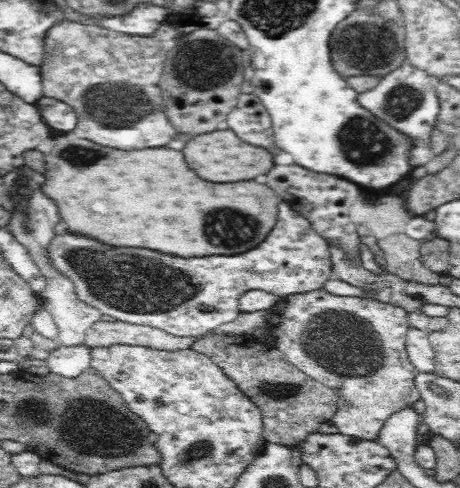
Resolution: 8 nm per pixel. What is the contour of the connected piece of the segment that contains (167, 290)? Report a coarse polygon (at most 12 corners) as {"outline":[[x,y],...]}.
{"outline":[[281,201],[232,256],[173,258],[56,236],[79,298],[175,336],[235,320],[246,292],[331,278],[326,240]]}

